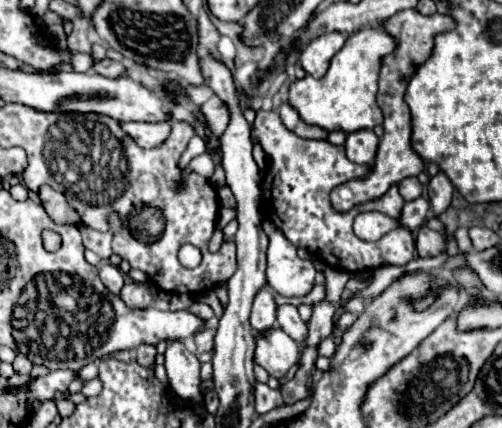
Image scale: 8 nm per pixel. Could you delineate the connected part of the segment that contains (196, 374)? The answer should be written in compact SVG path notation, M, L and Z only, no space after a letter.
M170 340L164 352L170 388L186 402L200 402L200 360L180 340Z

